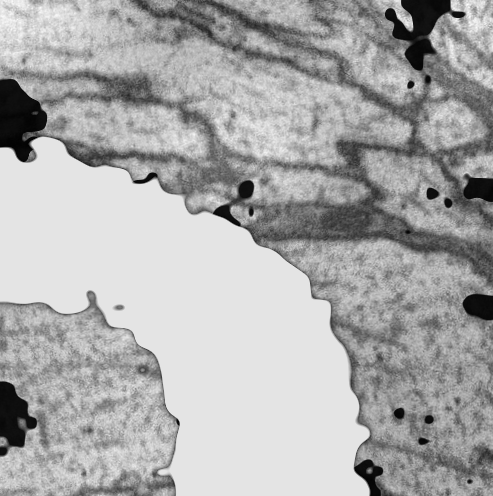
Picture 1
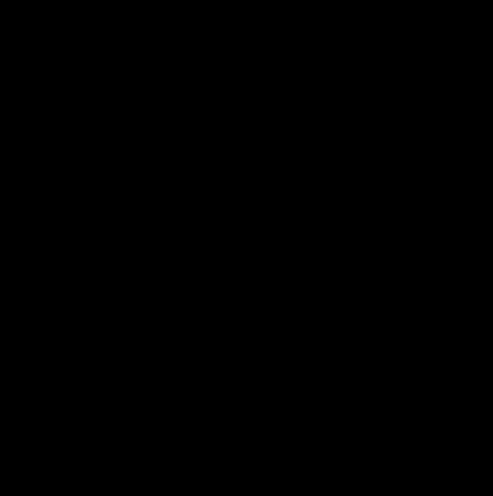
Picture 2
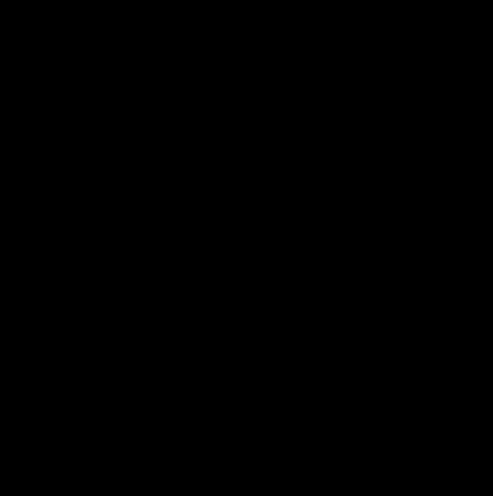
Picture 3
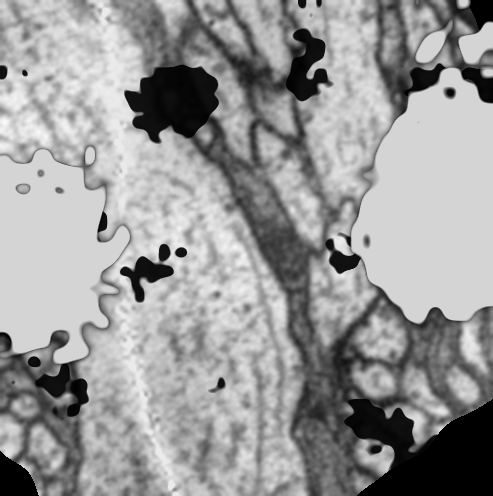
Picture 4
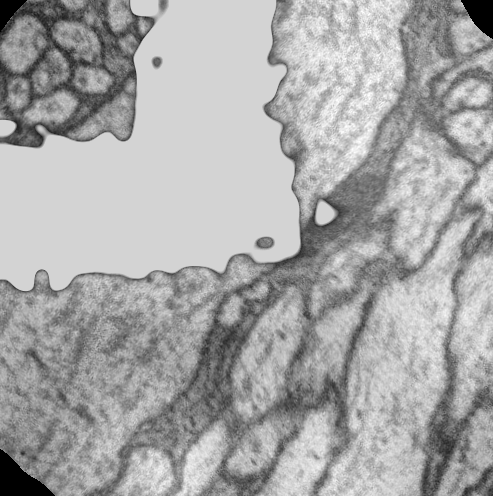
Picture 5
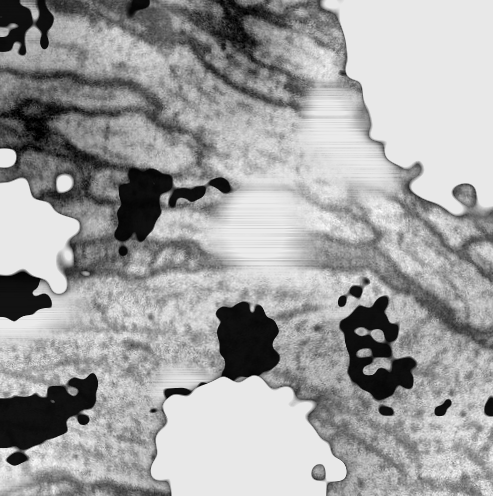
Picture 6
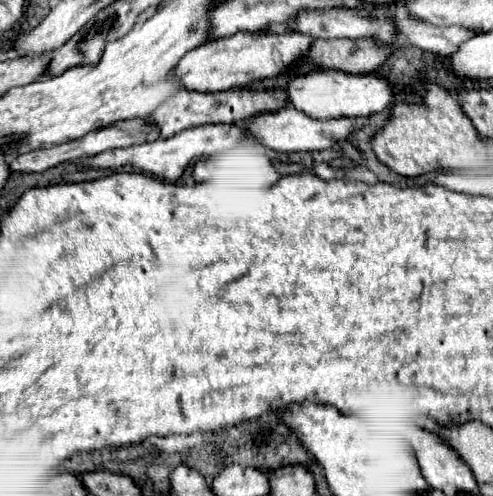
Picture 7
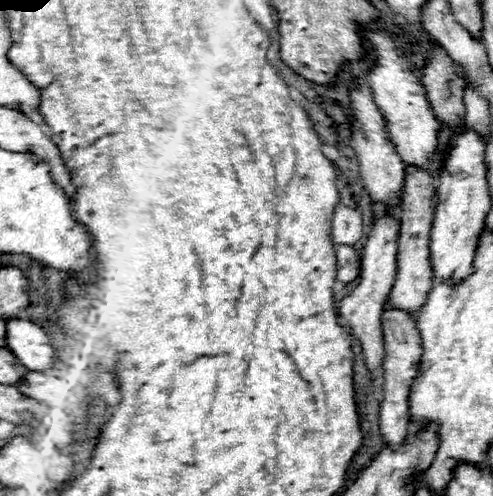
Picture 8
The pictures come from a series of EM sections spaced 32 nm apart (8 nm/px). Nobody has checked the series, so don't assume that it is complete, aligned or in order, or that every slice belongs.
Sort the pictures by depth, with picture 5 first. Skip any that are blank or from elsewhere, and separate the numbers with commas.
5, 4, 1, 6, 8, 7

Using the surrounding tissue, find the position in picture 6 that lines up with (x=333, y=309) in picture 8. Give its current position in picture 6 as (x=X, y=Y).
(x=220, y=267)

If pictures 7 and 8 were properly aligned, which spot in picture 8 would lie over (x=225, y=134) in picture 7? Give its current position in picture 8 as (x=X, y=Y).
(x=385, y=245)

